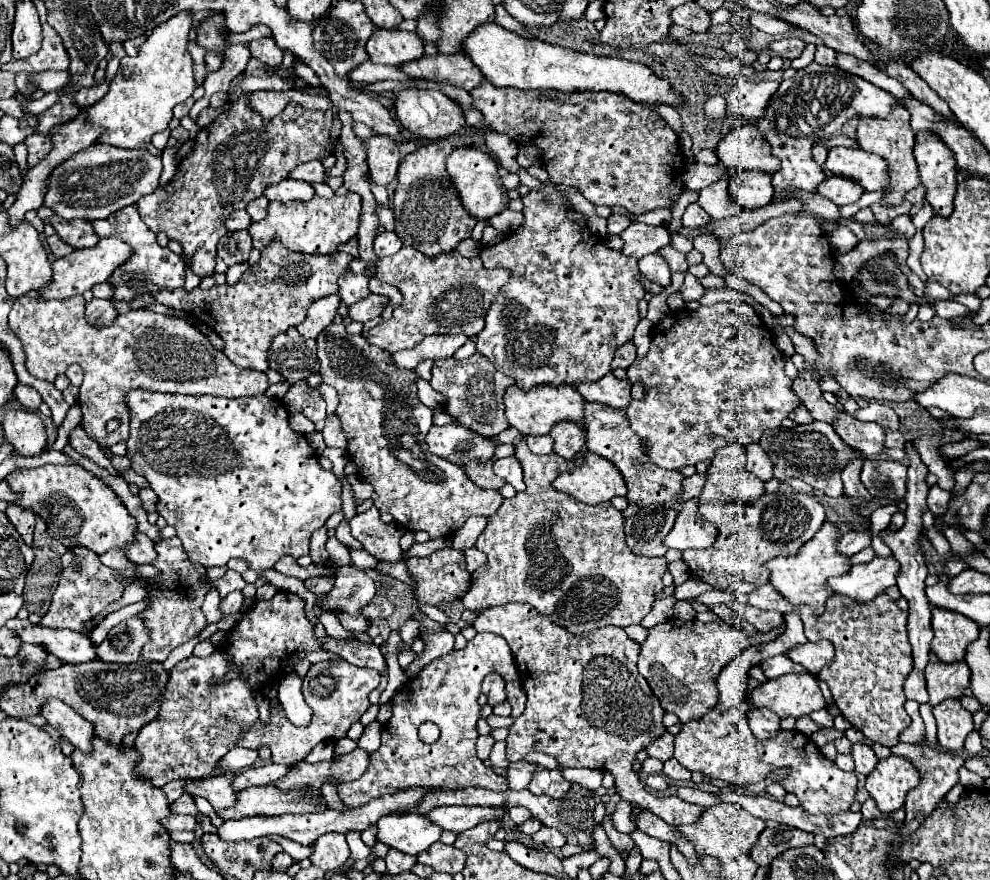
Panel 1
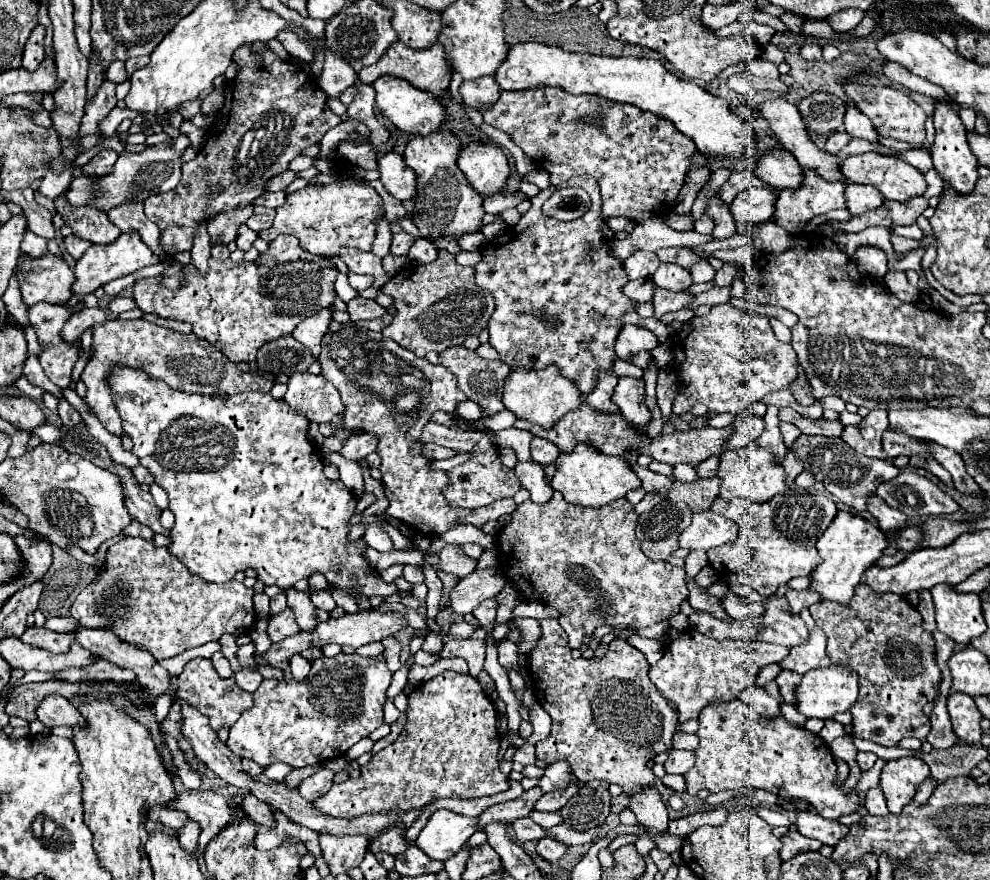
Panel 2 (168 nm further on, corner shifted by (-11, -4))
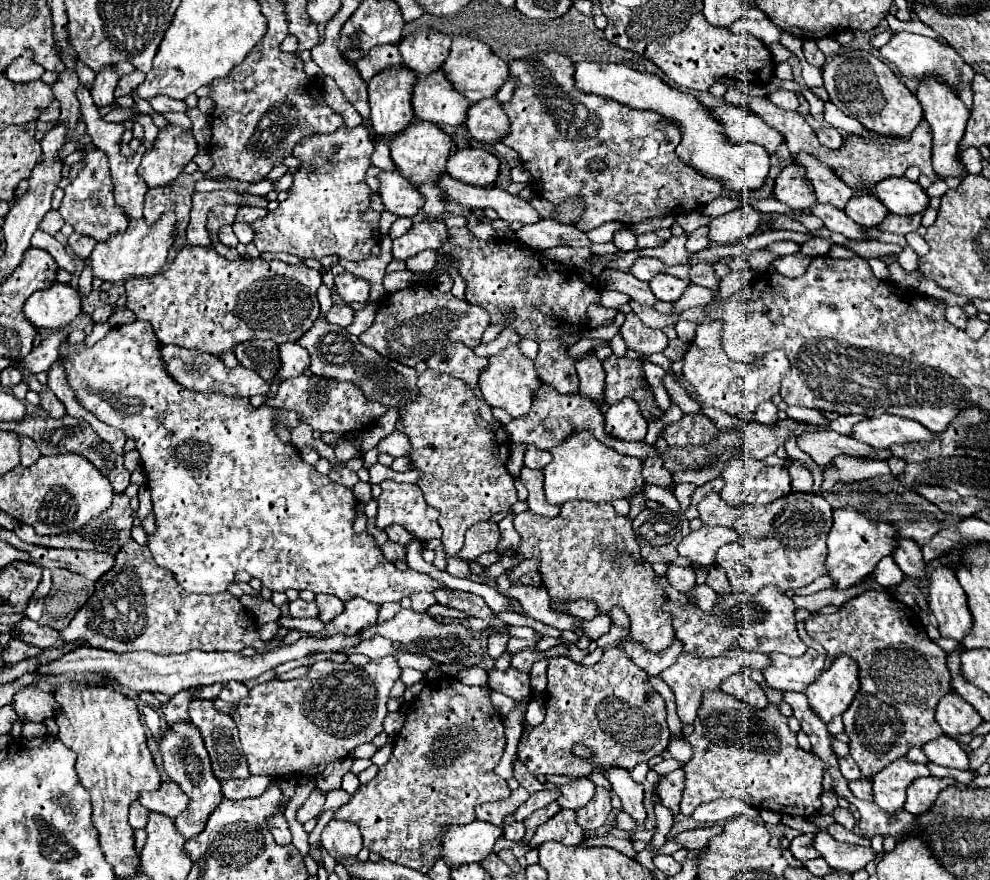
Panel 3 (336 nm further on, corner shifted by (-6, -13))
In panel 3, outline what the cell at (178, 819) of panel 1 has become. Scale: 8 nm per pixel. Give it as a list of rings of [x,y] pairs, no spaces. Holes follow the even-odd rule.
[[[137,800],[131,804],[129,824],[131,824],[133,828],[145,828],[145,824],[147,824],[147,810],[145,810]]]

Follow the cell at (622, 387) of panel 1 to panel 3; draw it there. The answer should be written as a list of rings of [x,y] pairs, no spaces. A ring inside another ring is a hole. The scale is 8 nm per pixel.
[[[627,398],[615,406],[609,406],[605,412],[605,432],[611,438],[627,442],[641,442],[645,438],[647,422],[641,416],[635,400]]]

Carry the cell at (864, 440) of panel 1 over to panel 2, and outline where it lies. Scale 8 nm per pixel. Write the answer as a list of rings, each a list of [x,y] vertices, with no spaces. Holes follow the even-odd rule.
[[[886,429],[882,435],[882,449],[888,455],[888,459],[894,459],[898,455],[922,455],[928,451],[928,447],[916,439],[910,439],[908,435],[902,435],[900,431]]]

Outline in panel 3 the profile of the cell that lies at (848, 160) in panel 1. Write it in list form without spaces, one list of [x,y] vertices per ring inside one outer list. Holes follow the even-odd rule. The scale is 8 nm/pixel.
[[[887,178],[873,190],[891,214],[919,214],[929,208],[927,192],[907,178]]]

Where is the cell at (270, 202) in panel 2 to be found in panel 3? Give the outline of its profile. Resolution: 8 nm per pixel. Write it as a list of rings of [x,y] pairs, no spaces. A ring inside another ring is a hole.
[[[243,206],[243,208],[237,210],[235,222],[247,222],[247,224],[251,224],[251,222],[255,222],[259,218],[265,218],[265,216],[267,216],[267,210],[265,208],[257,208],[257,206],[249,208],[249,206]]]

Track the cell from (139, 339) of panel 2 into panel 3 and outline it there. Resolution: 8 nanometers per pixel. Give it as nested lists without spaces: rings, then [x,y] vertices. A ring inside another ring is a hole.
[[[161,344],[161,354],[163,360],[167,362],[167,370],[169,374],[185,388],[195,390],[195,392],[223,392],[227,396],[233,398],[251,398],[255,394],[265,396],[269,392],[269,384],[265,380],[261,380],[261,376],[257,376],[257,372],[247,370],[243,366],[235,366],[235,368],[227,368],[219,358],[215,358],[213,354],[205,354],[199,350],[189,350],[189,348],[181,348],[175,344]]]

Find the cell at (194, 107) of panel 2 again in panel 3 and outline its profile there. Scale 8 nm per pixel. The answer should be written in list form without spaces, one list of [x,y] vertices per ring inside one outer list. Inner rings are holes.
[[[155,96],[151,100],[151,106],[159,114],[163,114],[163,112],[185,112],[183,100],[169,100],[167,96]]]

